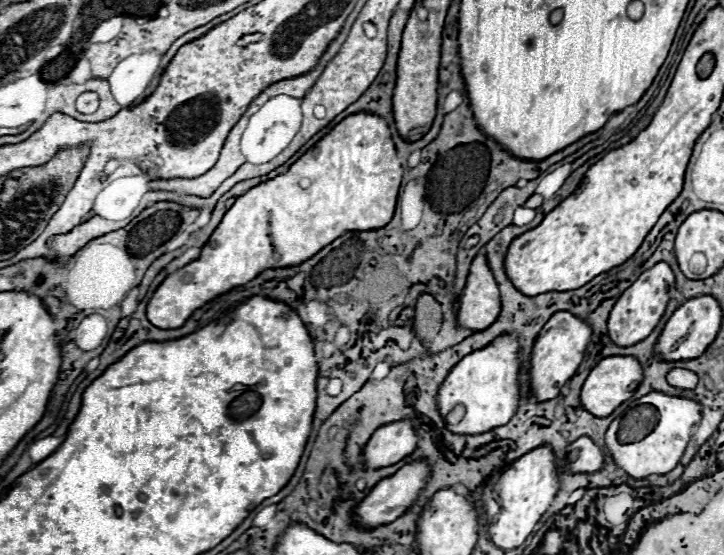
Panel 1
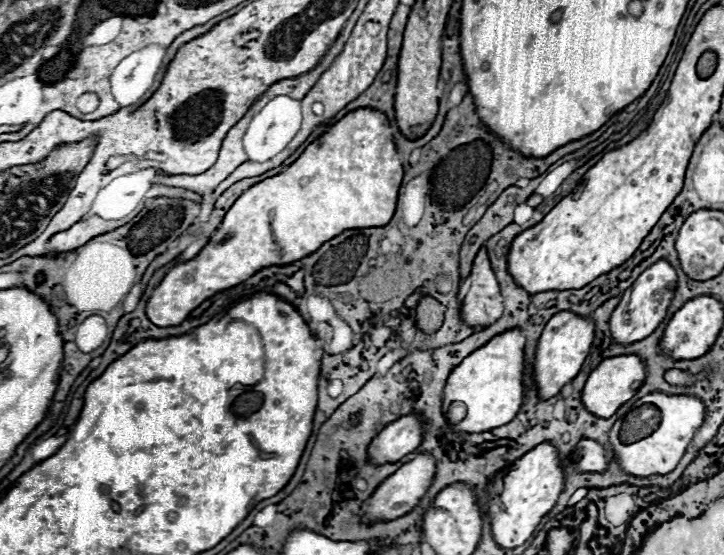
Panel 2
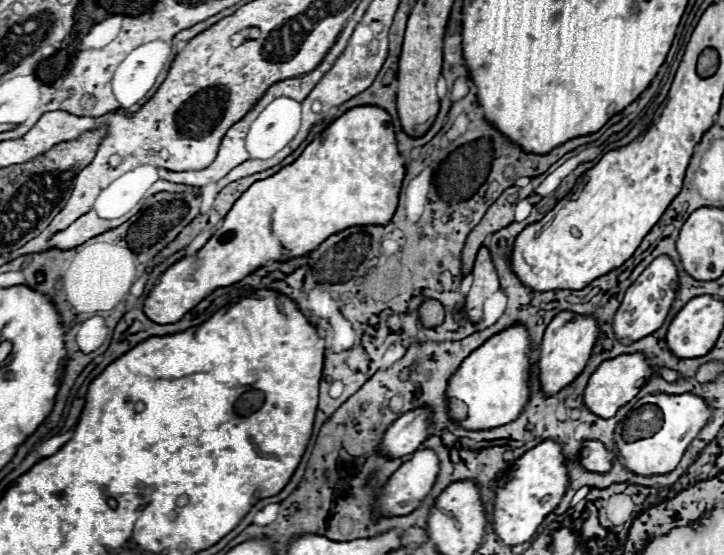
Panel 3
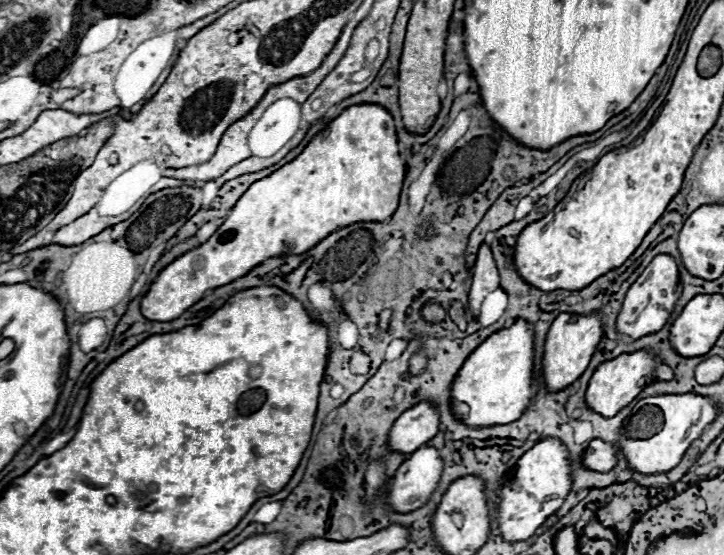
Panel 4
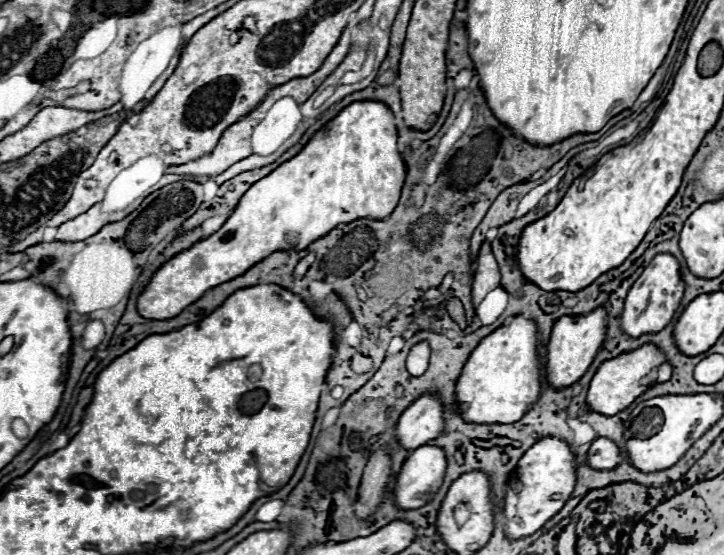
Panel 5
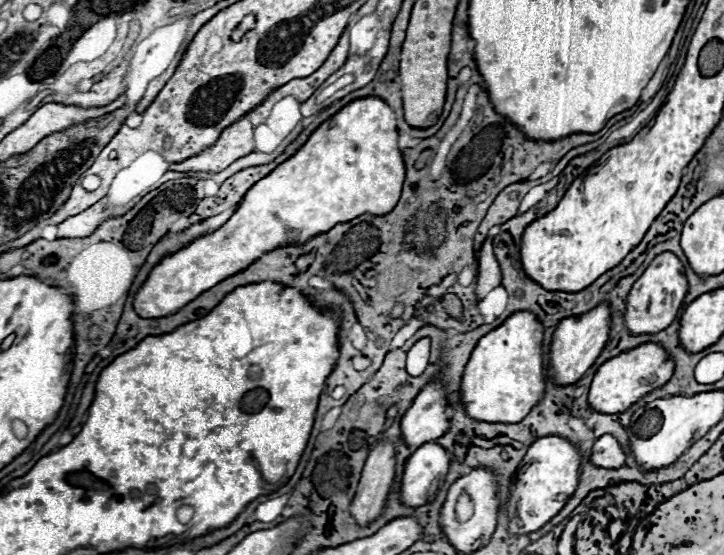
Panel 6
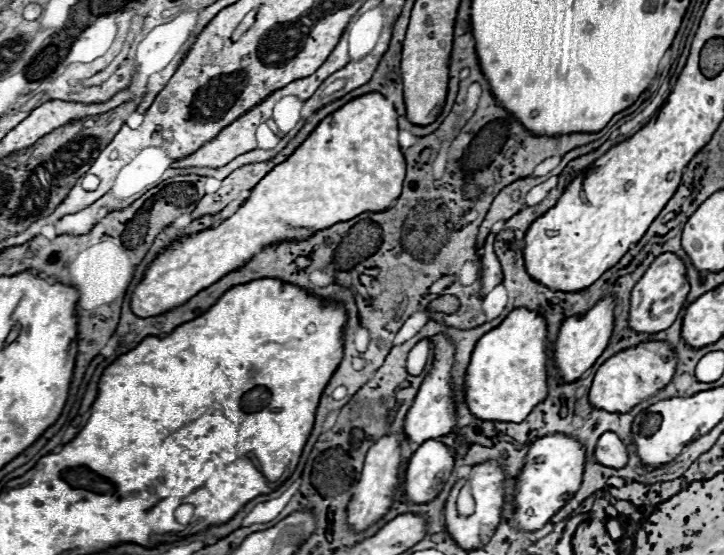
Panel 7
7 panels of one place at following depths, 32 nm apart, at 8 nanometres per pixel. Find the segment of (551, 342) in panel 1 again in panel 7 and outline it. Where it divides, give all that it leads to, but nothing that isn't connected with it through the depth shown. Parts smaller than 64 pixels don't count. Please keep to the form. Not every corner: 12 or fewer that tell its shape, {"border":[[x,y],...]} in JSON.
{"border":[[616,298],[562,322],[554,364],[574,382],[600,358],[614,330]]}

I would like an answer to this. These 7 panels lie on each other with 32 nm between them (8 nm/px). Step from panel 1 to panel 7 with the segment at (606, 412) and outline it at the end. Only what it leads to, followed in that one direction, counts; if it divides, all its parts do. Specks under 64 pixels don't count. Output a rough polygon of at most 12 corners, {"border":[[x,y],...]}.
{"border":[[642,342],[596,372],[590,404],[628,412],[666,388],[678,356]]}

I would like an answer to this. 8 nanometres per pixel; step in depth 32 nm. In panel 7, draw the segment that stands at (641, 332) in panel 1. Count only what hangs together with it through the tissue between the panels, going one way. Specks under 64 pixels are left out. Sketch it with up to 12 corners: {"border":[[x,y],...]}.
{"border":[[660,254],[634,286],[630,328],[676,320],[690,282],[682,260]]}

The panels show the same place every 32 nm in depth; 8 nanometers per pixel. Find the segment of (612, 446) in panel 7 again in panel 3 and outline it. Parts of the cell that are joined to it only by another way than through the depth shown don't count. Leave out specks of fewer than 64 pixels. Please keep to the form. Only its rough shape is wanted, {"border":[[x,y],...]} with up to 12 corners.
{"border":[[600,440],[584,442],[580,466],[608,472],[614,452]]}

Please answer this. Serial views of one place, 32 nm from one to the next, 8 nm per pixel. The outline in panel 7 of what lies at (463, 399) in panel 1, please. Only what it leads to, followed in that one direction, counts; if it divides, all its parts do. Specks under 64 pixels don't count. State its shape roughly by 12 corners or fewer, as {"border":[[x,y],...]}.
{"border":[[516,308],[478,340],[476,418],[522,422],[548,396],[544,316]]}

